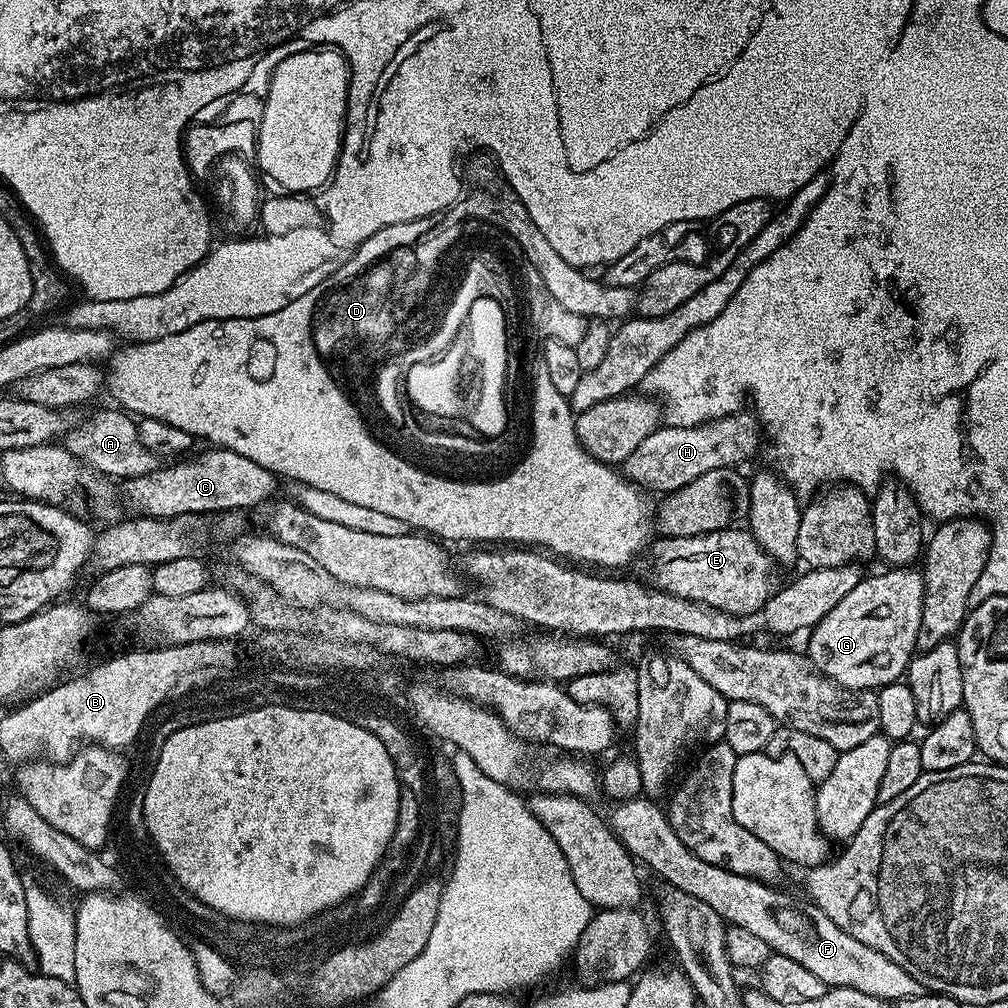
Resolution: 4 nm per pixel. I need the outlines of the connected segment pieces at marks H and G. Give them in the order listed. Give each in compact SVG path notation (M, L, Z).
M741 410L698 426L661 426L639 443L622 465L622 474L637 488L649 493L667 494L719 468L740 466L762 444L760 421L751 411Z
M912 566L884 571L888 572L861 578L858 586L807 633L806 656L812 667L843 688L879 690L897 683L917 651L924 577Z

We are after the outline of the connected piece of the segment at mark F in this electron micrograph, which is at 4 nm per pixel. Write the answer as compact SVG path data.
M637 798L617 803L610 818L610 827L632 859L644 864L664 879L665 885L682 890L694 898L702 898L706 906L718 910L718 914L731 927L750 930L777 956L794 958L794 962L811 970L829 988L853 988L862 990L885 1002L899 1002L910 996L923 996L926 990L906 970L902 970L886 954L878 954L866 942L850 938L842 926L834 926L826 914L815 906L803 908L788 892L779 892L779 887L751 880L749 876L734 874L722 866L702 862L674 834L668 821L667 811L660 808L655 799Z

